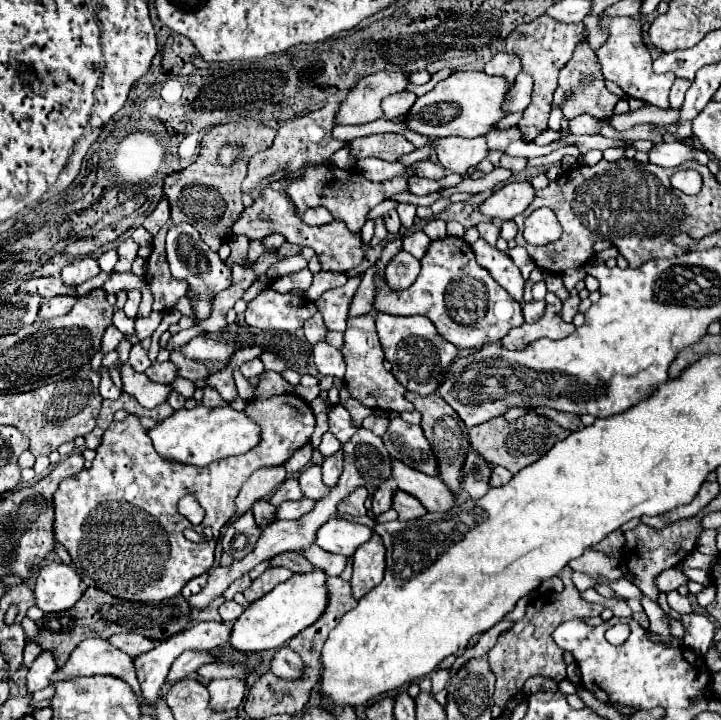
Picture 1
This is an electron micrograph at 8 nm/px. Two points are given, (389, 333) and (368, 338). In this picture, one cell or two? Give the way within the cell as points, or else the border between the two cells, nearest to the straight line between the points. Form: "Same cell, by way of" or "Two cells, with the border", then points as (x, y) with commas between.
Two cells, with the border (372, 313), (375, 319), (376, 331), (378, 332), (378, 337), (380, 338), (382, 349), (384, 350), (385, 359)

